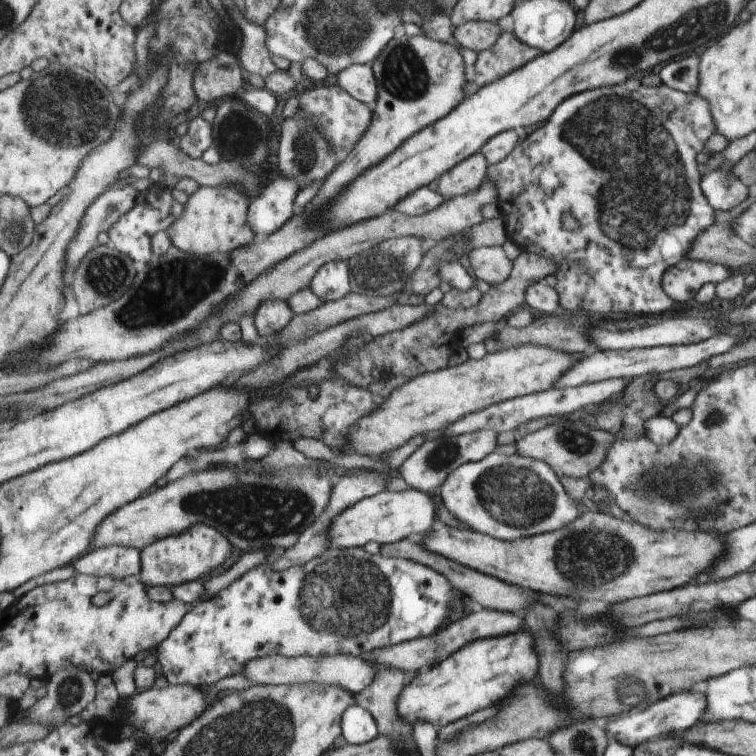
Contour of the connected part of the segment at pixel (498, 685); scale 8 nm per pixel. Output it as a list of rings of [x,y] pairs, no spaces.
[[[528,630],[470,642],[450,654],[450,658],[436,664],[430,672],[422,670],[411,682],[406,682],[404,694],[400,694],[400,716],[410,724],[416,720],[426,720],[436,728],[442,728],[474,714],[476,710],[498,704],[520,684],[532,682],[538,674],[538,666],[534,636]]]

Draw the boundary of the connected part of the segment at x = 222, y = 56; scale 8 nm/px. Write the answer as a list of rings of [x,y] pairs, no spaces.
[[[230,51],[216,52],[216,57],[200,62],[195,71],[196,98],[214,104],[214,100],[234,94],[242,84],[239,58]]]

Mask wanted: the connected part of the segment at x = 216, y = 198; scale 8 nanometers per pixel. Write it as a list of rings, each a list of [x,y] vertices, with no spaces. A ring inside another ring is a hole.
[[[199,185],[198,190],[184,205],[184,214],[180,214],[180,218],[176,218],[172,226],[168,226],[168,238],[172,246],[183,253],[210,255],[230,253],[236,248],[247,245],[255,236],[247,222],[247,214],[250,212],[247,196],[236,186]]]

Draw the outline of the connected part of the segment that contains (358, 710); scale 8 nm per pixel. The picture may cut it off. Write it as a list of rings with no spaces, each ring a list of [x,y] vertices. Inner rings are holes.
[[[356,704],[344,710],[340,726],[342,740],[350,745],[359,746],[378,737],[374,718],[368,710]]]

